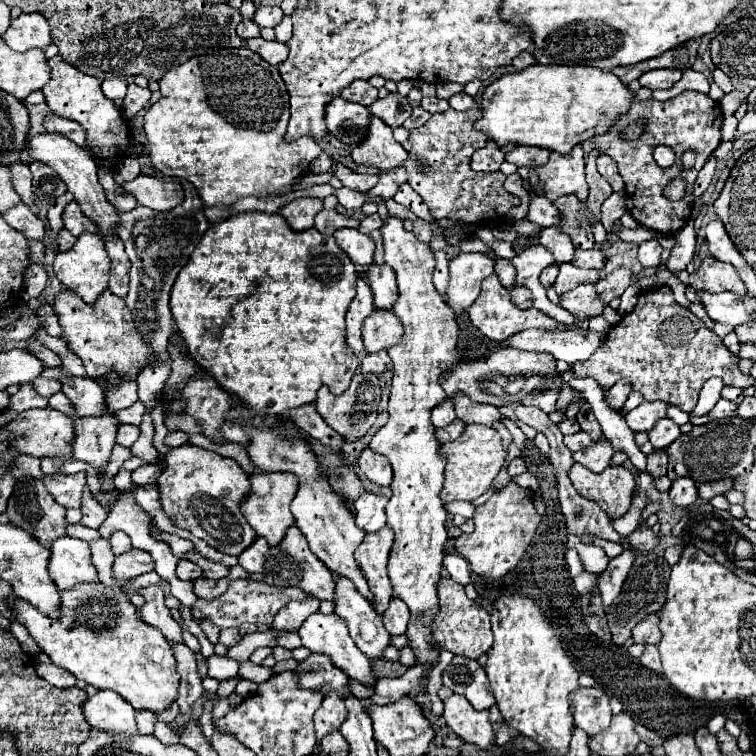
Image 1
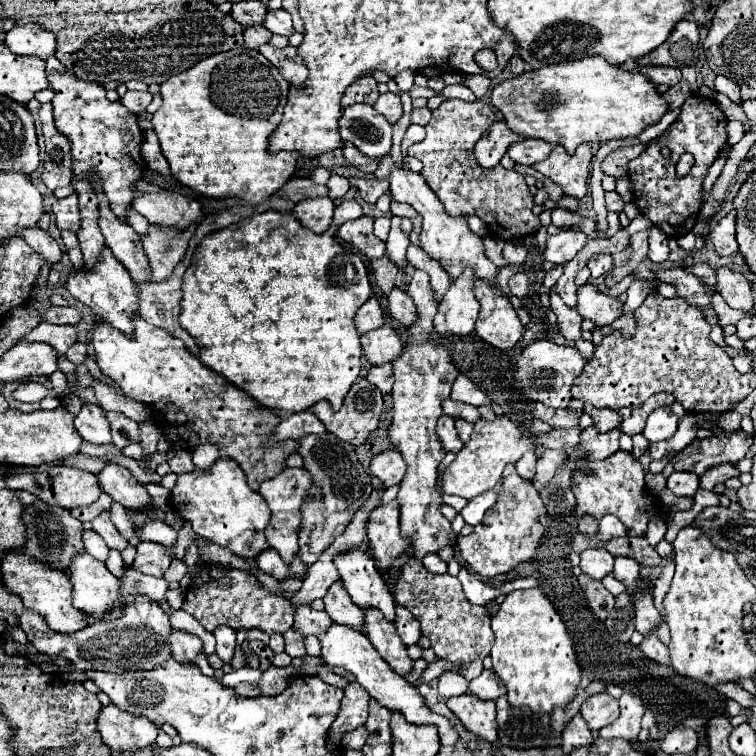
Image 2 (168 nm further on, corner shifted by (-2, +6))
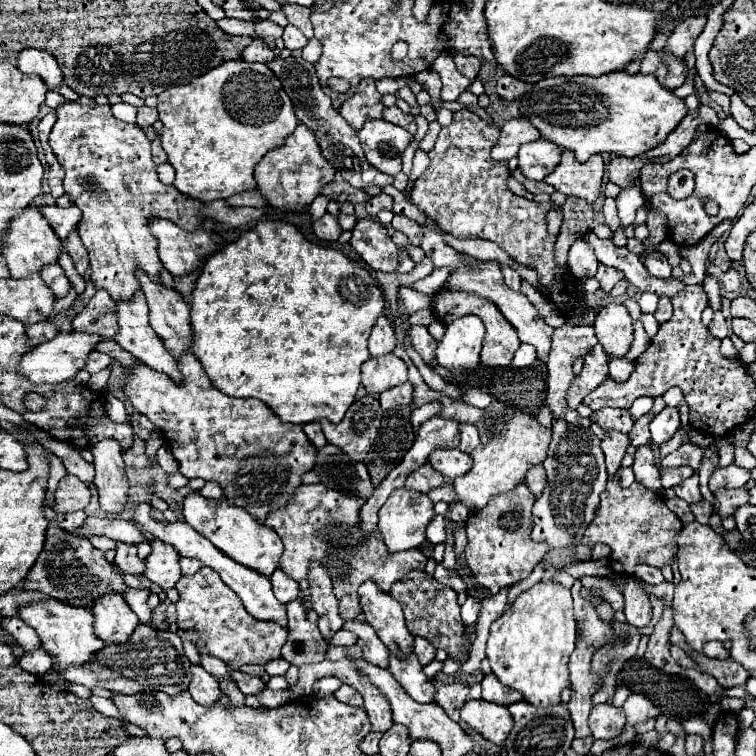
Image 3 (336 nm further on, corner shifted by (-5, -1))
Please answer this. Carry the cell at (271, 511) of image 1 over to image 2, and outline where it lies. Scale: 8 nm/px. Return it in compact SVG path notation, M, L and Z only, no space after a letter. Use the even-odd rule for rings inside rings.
M285 469L283 473L279 473L277 477L273 479L267 479L263 481L261 489L259 489L261 497L267 501L269 509L271 509L271 521L265 529L265 535L267 535L267 541L269 541L269 547L275 549L281 559L289 565L295 555L297 555L297 539L299 539L299 529L301 529L301 507L305 503L305 497L321 497L319 493L319 485L315 485L311 481L311 475L305 471L305 469Z

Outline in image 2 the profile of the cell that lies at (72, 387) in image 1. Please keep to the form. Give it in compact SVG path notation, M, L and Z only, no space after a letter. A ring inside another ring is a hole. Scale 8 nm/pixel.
M97 405L81 407L81 413L75 417L75 429L85 441L93 445L103 445L113 441L109 433L109 421L103 417L103 411Z

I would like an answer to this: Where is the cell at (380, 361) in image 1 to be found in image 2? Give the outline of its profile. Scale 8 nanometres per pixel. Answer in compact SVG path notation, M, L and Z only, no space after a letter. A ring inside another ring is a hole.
M393 365L371 367L371 371L367 373L367 381L373 383L381 393L391 393L391 387L393 387Z

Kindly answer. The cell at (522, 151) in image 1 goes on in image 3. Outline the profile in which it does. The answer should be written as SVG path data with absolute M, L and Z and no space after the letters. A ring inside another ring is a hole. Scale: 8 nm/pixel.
M540 138L536 142L528 142L520 148L520 152L516 156L518 168L530 180L544 180L544 176L550 174L558 166L560 154L562 154L562 150L544 138Z

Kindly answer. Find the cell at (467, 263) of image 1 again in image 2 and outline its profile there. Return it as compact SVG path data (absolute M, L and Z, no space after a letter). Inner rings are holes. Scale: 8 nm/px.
M471 269L463 271L459 281L451 283L435 315L435 331L445 337L465 337L475 331L479 303L473 295Z

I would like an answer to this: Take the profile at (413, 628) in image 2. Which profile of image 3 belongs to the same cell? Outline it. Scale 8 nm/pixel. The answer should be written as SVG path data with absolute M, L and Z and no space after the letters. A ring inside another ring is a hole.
M414 638L414 654L418 656L418 660L420 660L420 664L428 664L428 662L432 662L434 660L434 646L428 642L428 640L424 640L424 638Z

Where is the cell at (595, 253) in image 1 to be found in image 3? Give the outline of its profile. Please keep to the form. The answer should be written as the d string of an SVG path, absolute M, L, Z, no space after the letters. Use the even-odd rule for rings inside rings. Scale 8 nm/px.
M600 264L594 278L600 282L600 286L602 286L604 292L610 292L612 286L614 286L618 280L622 280L624 276L622 276L622 272L618 272L618 268L610 268L610 266L606 266L606 264Z

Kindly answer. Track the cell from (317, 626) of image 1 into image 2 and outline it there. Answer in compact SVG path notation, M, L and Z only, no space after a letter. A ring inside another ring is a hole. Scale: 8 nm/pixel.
M331 625L327 633L319 635L319 641L321 641L321 657L325 659L327 665L331 667L343 667L347 669L349 673L353 673L357 677L357 681L369 691L371 697L375 697L383 707L387 707L389 711L397 711L401 713L409 723L413 725L435 725L439 729L439 737L441 737L441 743L443 745L455 745L459 735L457 731L453 729L453 723L443 717L443 715L437 715L433 713L427 705L425 705L425 699L419 695L419 691L415 689L415 685L411 685L405 677L399 677L385 661L383 657L379 657L379 653L375 653L373 645L369 643L369 639L361 633L355 633L355 629L347 629L345 625Z

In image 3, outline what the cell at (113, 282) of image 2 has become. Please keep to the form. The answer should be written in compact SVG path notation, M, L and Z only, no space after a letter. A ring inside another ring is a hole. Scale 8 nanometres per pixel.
M138 290L130 300L116 300L116 320L118 320L118 332L114 336L114 340L126 350L130 352L134 358L138 358L140 362L148 364L150 368L168 374L170 378L174 378L176 382L182 378L178 368L176 368L176 360L166 352L166 348L162 348L162 340L158 340L158 334L150 328L148 322L148 304L144 300L144 294Z

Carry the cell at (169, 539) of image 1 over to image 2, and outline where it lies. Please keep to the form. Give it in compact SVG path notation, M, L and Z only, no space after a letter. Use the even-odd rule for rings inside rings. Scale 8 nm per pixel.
M159 519L135 525L135 531L141 537L141 541L155 541L161 545L173 545L177 537L177 531Z

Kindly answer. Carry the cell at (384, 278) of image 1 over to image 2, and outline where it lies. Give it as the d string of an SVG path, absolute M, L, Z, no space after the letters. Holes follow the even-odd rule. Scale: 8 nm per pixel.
M397 287L391 291L389 299L387 299L387 305L389 305L389 313L395 321L399 321L403 327L411 327L415 321L417 321L417 309L415 309L415 303L411 301L411 297L403 291L399 291Z

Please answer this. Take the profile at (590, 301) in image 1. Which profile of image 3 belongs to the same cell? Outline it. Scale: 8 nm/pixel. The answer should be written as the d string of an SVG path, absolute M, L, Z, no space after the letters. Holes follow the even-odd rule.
M610 302L600 308L594 330L608 356L624 356L632 346L632 318L624 304Z

